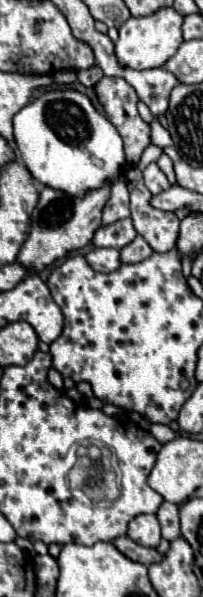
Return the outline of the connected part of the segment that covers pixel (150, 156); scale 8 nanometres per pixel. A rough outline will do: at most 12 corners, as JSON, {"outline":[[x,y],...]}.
{"outline":[[150,144],[136,167],[143,171],[163,150]]}

